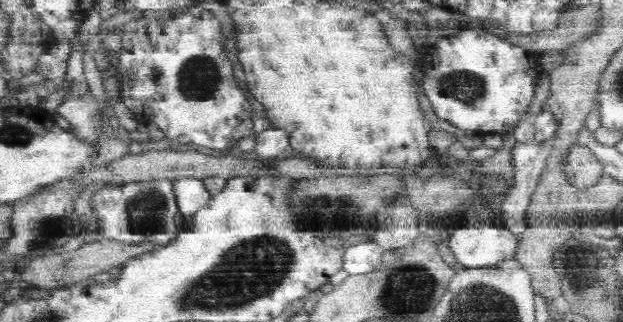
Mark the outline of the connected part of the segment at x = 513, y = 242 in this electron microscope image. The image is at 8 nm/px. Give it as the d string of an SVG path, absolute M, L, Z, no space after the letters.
M470 224L457 228L448 240L461 265L473 271L492 267L518 252L518 234L494 224Z

